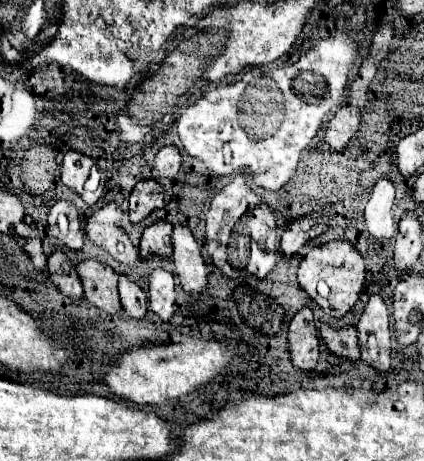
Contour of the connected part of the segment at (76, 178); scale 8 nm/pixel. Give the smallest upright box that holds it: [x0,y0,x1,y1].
[60,151,104,207]

